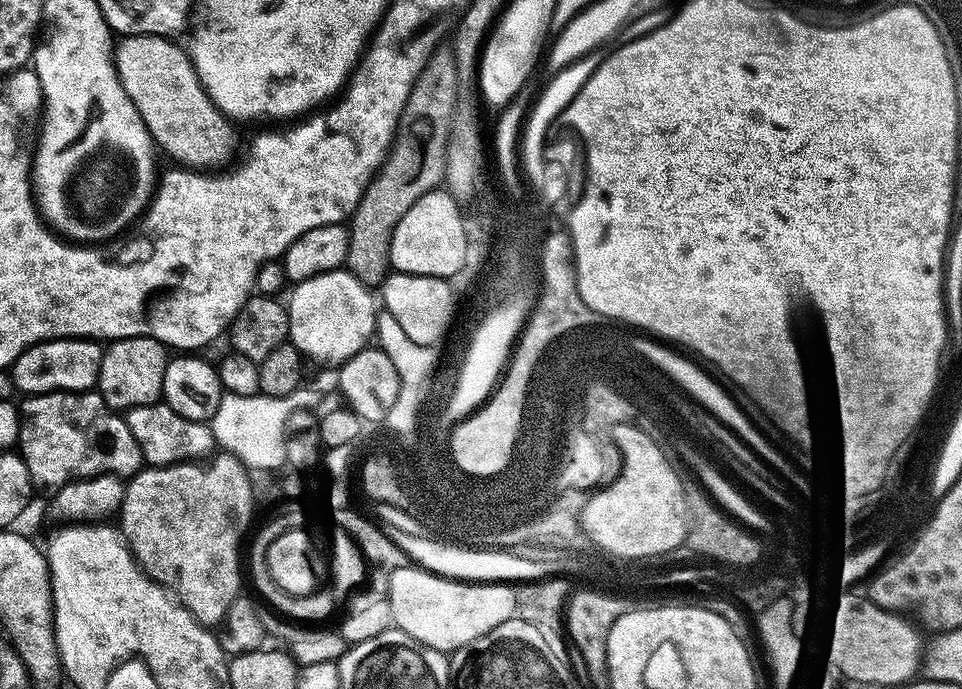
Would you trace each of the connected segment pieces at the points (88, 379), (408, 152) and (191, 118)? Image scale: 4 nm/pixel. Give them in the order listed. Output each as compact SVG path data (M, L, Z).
M44 340L26 349L12 363L10 375L17 393L41 396L43 392L87 392L96 388L104 348L95 340Z
M437 46L426 66L422 66L410 90L410 98L406 98L406 106L398 118L392 144L384 155L384 161L380 163L380 169L366 186L358 206L346 224L346 268L364 284L383 284L384 277L390 271L388 250L396 224L402 222L402 214L406 214L406 210L410 210L410 206L414 206L418 198L422 198L427 192L437 191L445 179L448 140L452 130L452 118L456 115L459 85L455 53L451 47Z
M126 36L117 39L114 44L114 63L122 90L130 94L130 102L134 102L138 114L142 114L142 122L146 122L146 130L152 136L153 145L161 153L164 151L166 155L173 156L177 165L189 166L194 170L223 165L220 163L236 148L236 134L231 128L233 125L229 117L208 97L208 91L200 85L191 55L185 49L183 52L176 43L175 39L167 36Z

